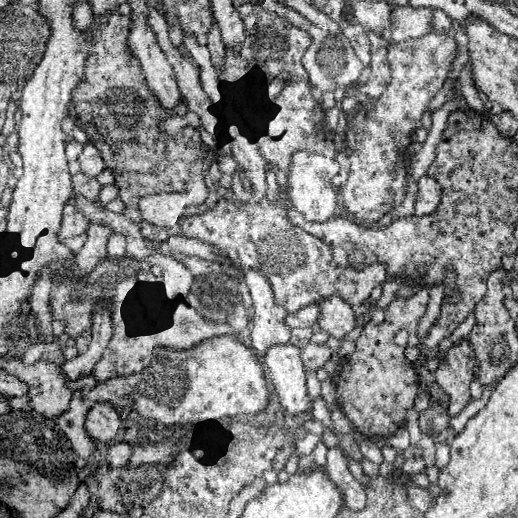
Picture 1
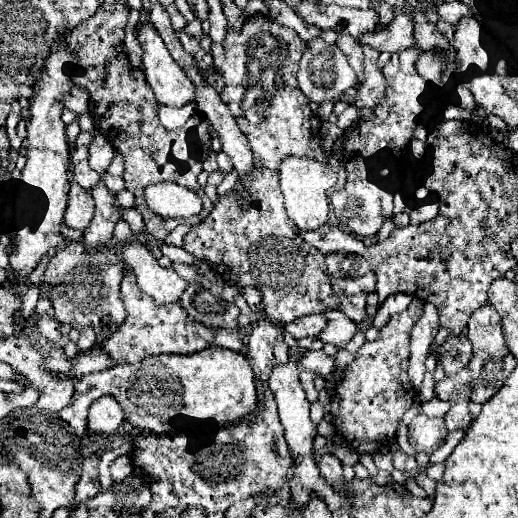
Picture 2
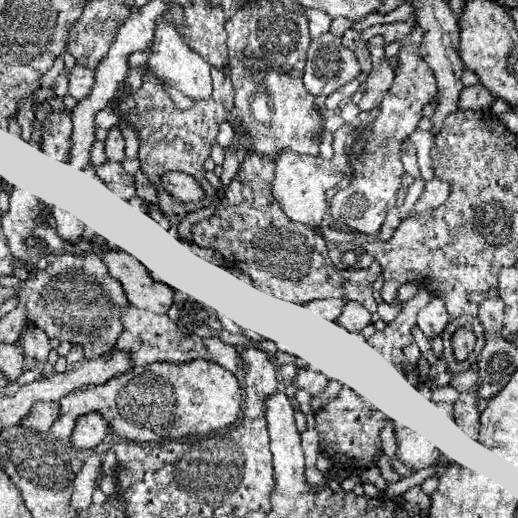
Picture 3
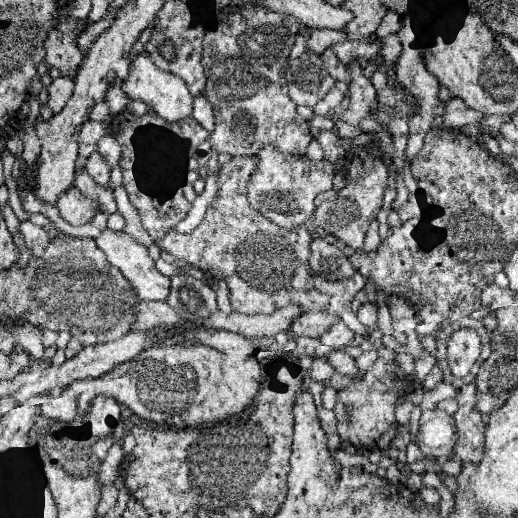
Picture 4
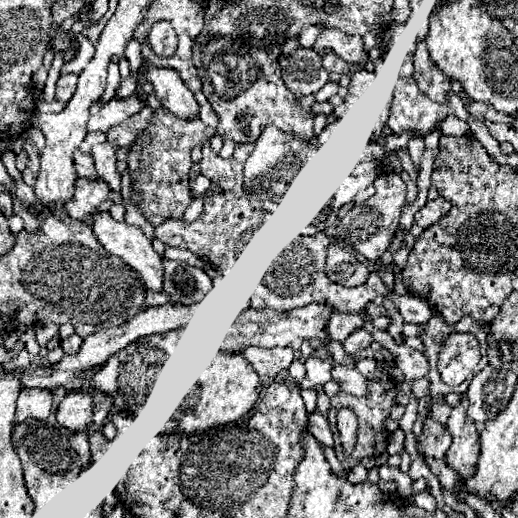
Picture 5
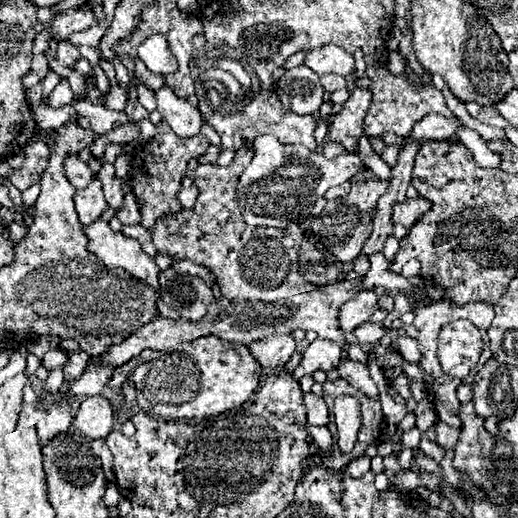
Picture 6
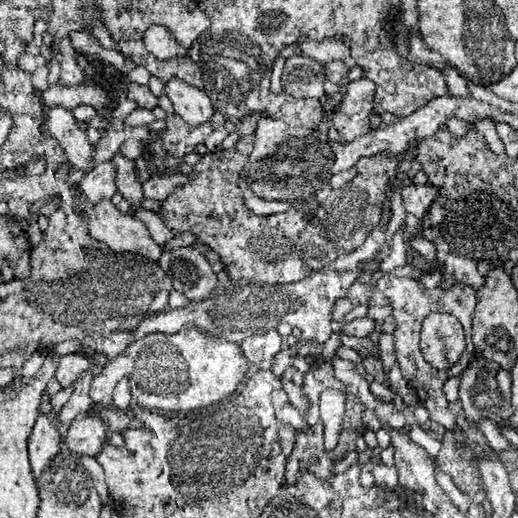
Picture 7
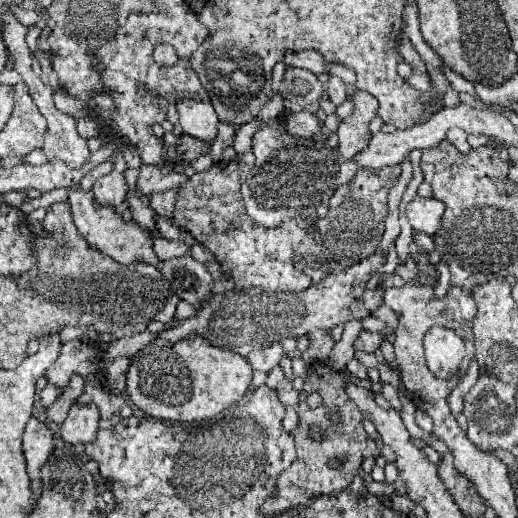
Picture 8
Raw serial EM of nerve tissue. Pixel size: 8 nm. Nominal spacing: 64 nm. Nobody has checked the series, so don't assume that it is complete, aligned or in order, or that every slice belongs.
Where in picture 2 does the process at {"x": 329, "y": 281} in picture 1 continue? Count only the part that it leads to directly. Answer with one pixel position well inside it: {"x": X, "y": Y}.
{"x": 250, "y": 241}

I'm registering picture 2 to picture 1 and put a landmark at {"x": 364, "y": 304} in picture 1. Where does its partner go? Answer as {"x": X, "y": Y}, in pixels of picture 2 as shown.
{"x": 360, "y": 314}

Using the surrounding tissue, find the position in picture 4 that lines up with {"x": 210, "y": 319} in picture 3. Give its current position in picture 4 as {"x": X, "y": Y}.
{"x": 212, "y": 306}

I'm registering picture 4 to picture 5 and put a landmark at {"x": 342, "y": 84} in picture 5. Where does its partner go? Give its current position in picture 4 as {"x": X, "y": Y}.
{"x": 342, "y": 94}

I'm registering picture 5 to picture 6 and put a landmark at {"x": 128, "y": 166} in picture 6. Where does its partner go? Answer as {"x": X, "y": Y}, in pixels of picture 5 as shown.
{"x": 133, "y": 156}

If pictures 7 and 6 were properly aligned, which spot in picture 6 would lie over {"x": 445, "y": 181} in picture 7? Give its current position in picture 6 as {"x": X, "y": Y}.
{"x": 438, "y": 197}

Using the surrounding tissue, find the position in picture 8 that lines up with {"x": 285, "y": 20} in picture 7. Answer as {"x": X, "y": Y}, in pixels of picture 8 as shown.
{"x": 289, "y": 31}

